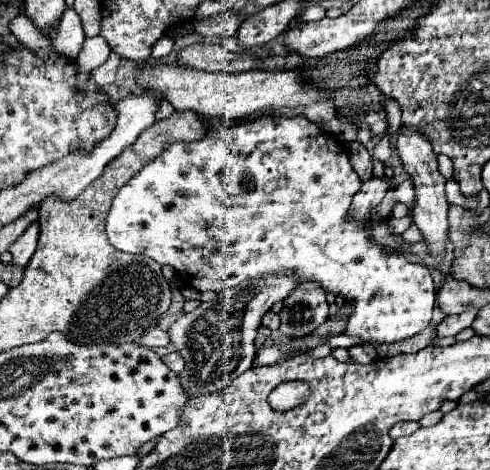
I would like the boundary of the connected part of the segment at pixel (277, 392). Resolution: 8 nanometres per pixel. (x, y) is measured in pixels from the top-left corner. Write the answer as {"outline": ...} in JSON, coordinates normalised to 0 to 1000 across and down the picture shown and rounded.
{"outline":[[[582,811],[549,836],[549,862],[557,874],[594,874],[635,845],[631,832],[635,828],[622,811]]]}

